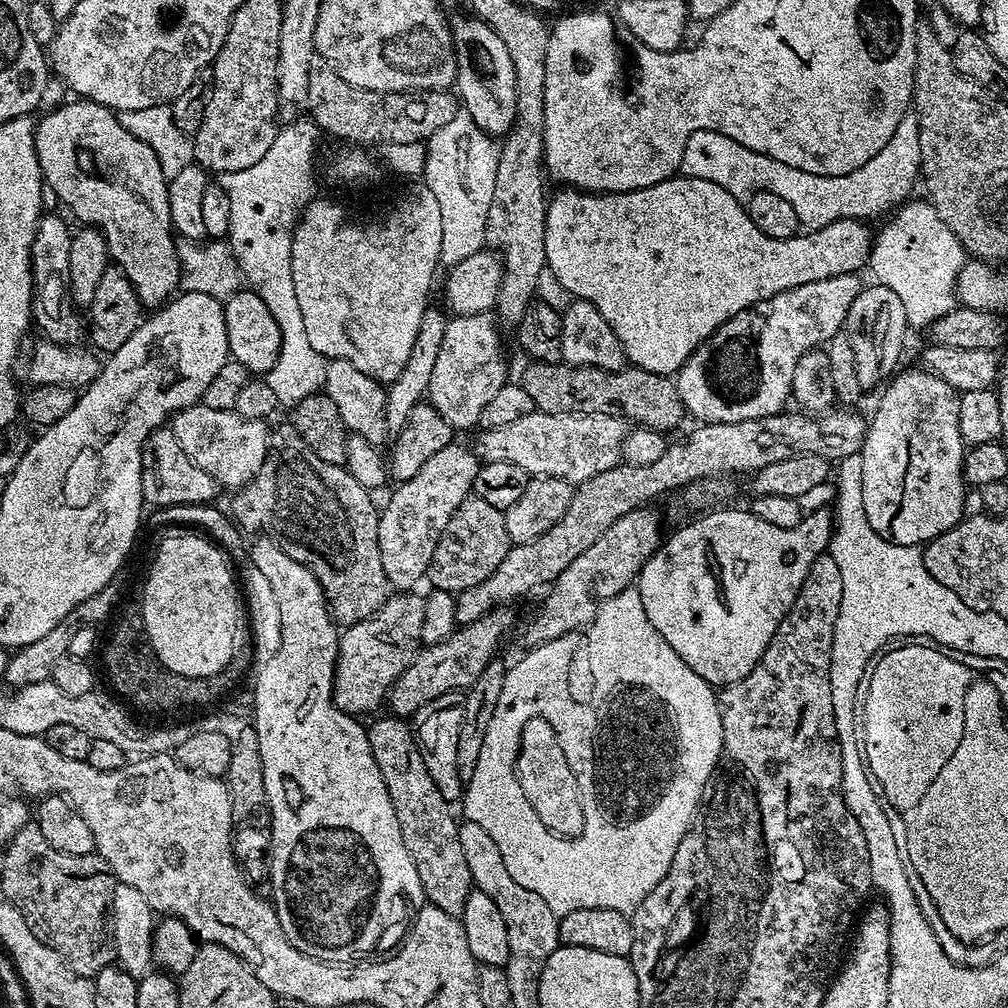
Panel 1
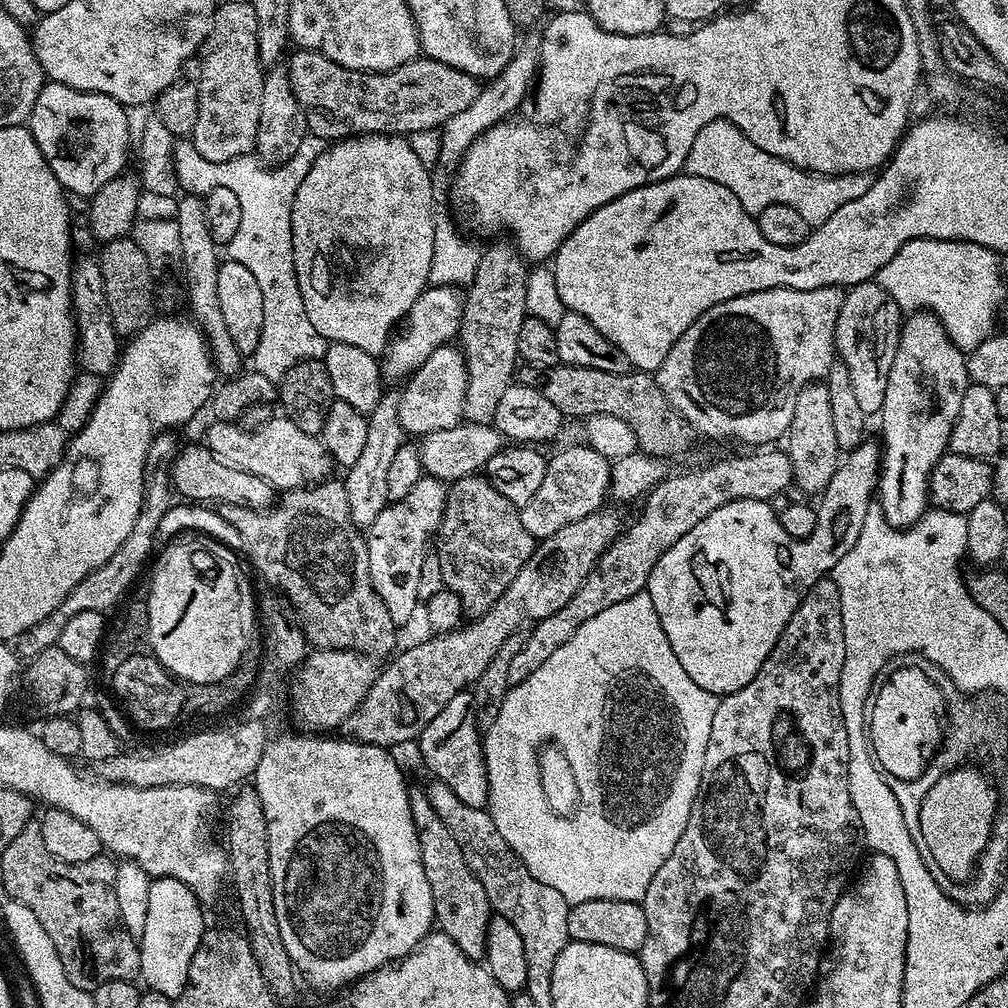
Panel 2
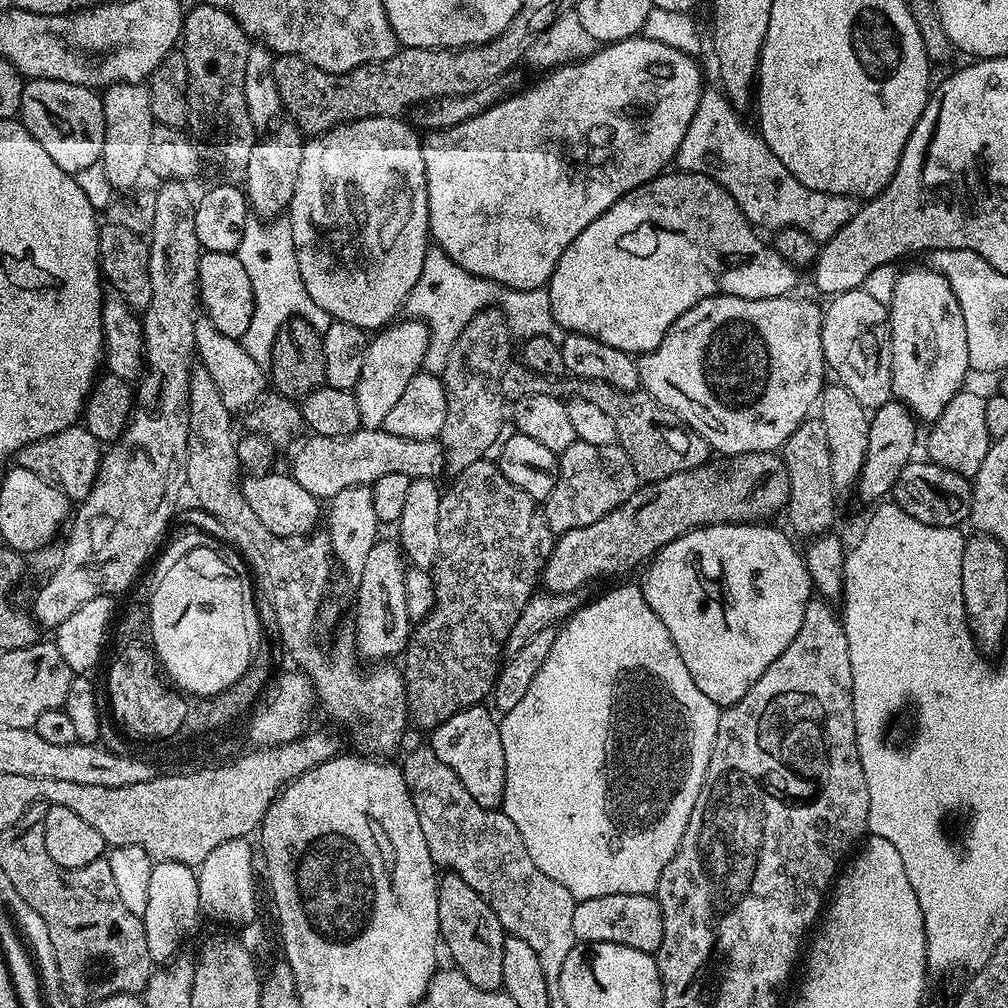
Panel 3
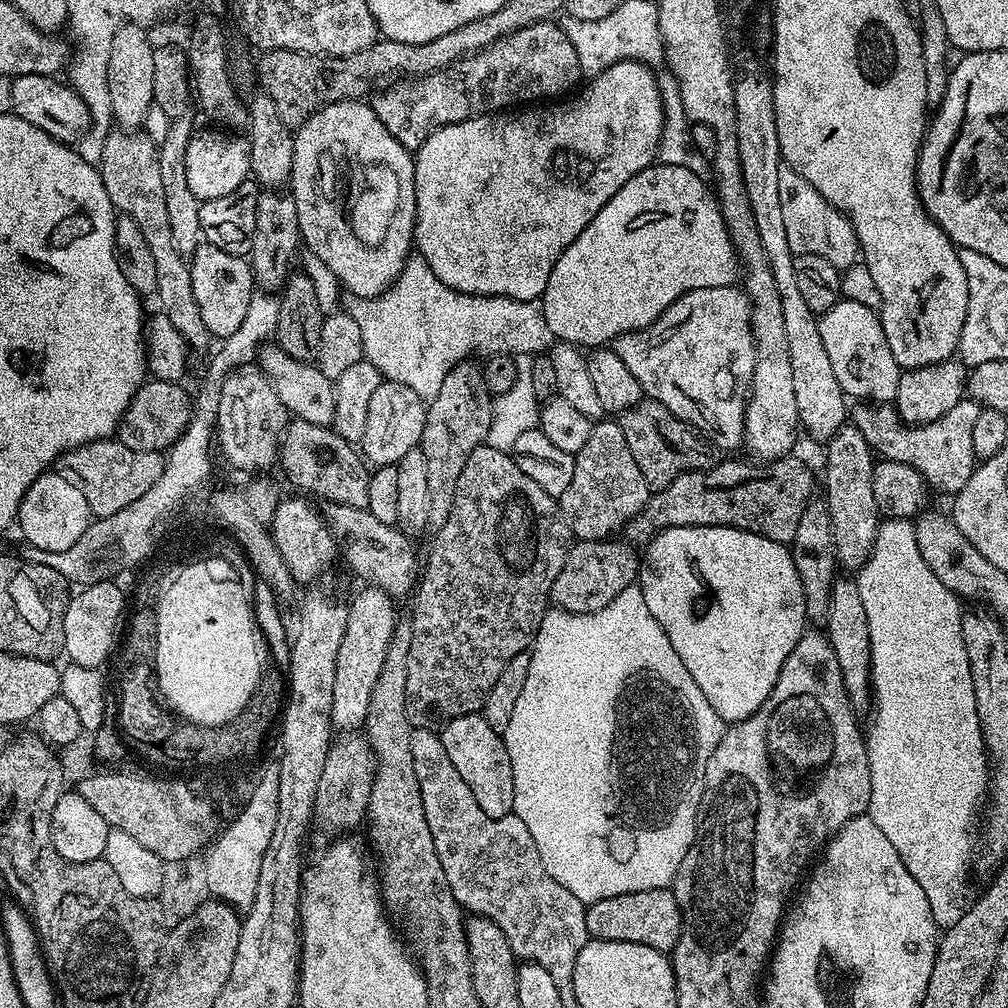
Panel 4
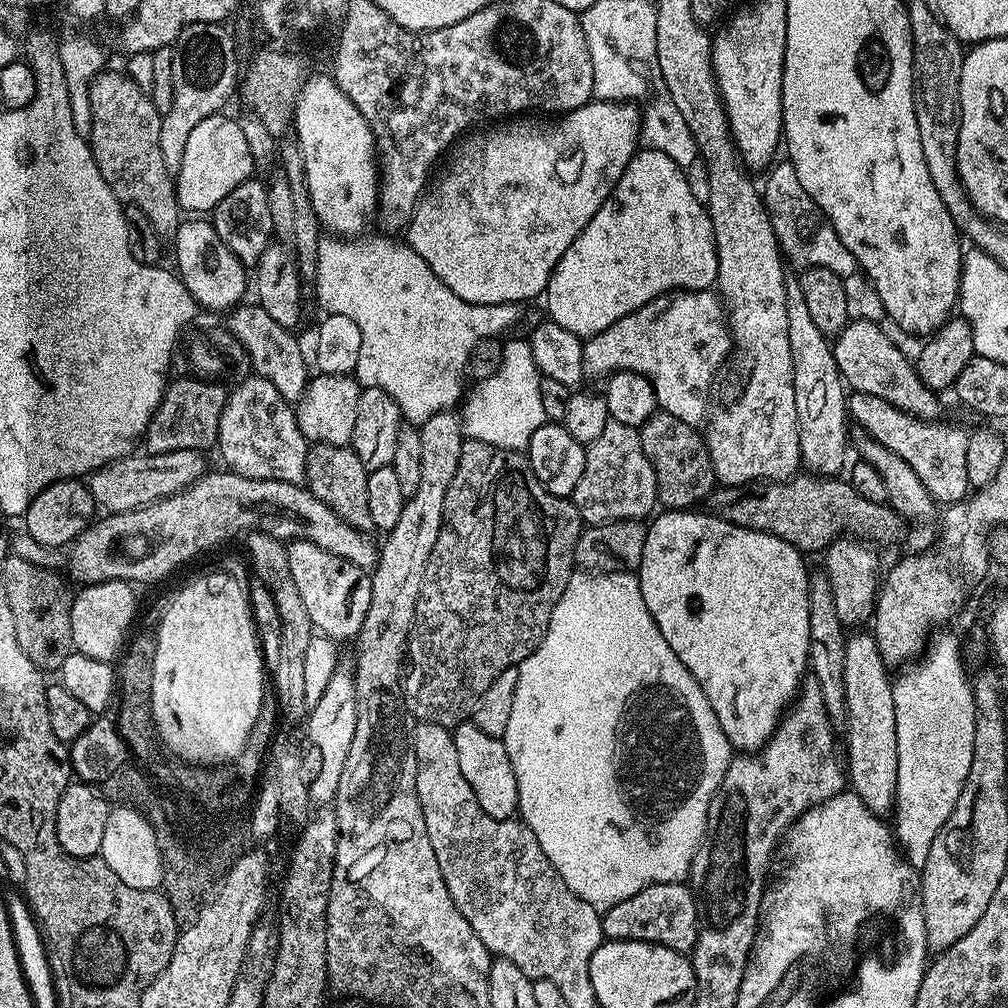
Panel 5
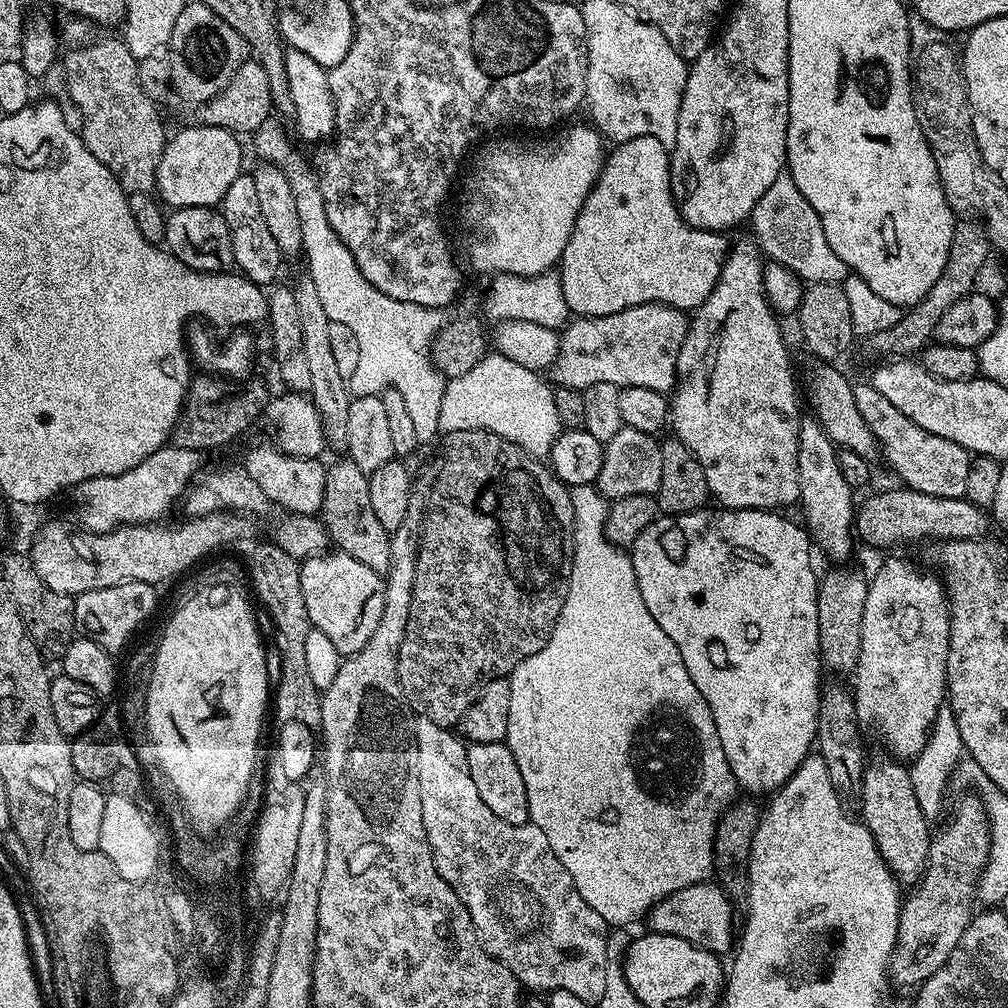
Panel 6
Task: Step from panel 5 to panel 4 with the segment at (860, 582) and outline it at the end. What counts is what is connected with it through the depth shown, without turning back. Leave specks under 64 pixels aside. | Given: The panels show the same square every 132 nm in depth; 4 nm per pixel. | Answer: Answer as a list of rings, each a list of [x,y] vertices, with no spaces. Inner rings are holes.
[[[845,422],[832,435],[826,442],[826,448],[828,453],[824,456],[822,488],[824,484],[823,499],[830,514],[836,562],[841,569],[859,570],[870,558],[882,523],[878,502],[874,502],[874,489],[870,486],[874,453],[866,438],[862,438],[862,430],[855,428],[851,422]]]

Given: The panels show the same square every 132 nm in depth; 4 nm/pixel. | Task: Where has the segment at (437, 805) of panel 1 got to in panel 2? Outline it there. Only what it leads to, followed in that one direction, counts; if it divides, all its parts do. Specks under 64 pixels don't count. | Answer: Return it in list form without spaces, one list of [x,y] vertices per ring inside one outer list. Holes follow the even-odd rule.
[[[409,787],[408,801],[410,814],[414,818],[414,826],[418,834],[418,846],[422,854],[422,870],[426,870],[426,882],[430,882],[430,894],[434,902],[435,927],[466,954],[466,958],[483,961],[486,950],[486,930],[488,923],[484,921],[484,903],[487,902],[486,890],[482,890],[482,882],[470,870],[464,858],[464,852],[456,836],[446,826],[430,806],[428,793],[423,787]]]

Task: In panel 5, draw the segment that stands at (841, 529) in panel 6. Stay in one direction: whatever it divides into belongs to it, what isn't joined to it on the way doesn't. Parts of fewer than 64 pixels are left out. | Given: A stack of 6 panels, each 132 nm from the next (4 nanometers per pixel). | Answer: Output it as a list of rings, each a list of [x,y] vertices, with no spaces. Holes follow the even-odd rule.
[[[788,278],[785,279],[784,285],[786,286],[786,322],[790,322],[790,358],[792,359],[792,373],[794,374],[794,406],[798,410],[798,426],[800,427],[800,463],[809,473],[817,476],[830,476],[833,478],[839,477],[840,472],[849,463],[848,448],[850,452],[850,440],[848,444],[848,423],[850,424],[850,417],[848,414],[848,396],[846,395],[846,385],[844,377],[841,376],[836,359],[832,353],[832,344],[829,337],[822,334],[822,330],[818,330],[818,325],[815,324],[814,318],[810,318],[810,310],[806,307],[806,298],[802,298],[802,290],[800,289],[799,279]]]

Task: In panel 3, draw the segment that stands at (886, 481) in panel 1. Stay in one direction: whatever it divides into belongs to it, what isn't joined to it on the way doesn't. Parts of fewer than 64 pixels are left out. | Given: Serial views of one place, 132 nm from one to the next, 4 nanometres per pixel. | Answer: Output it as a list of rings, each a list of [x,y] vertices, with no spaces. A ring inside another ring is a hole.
[[[931,267],[901,271],[894,282],[888,309],[888,338],[892,350],[892,394],[913,414],[925,422],[937,420],[946,410],[950,398],[965,387],[964,379],[970,376],[968,351],[966,350],[966,322],[962,318],[962,306],[950,282]]]

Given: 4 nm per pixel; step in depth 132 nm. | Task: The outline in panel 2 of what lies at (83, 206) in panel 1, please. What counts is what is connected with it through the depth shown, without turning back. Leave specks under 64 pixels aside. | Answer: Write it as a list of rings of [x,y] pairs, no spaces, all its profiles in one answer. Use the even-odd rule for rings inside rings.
[[[46,82],[40,87],[26,127],[60,185],[73,197],[90,198],[125,171],[128,116],[124,112],[125,105],[106,94],[79,92],[65,84]]]

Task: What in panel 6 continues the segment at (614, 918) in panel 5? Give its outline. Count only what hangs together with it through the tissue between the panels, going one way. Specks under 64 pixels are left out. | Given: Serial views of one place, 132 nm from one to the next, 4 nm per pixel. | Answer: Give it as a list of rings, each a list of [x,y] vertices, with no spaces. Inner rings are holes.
[[[705,882],[686,886],[674,894],[659,900],[649,910],[646,924],[651,931],[658,934],[670,934],[674,938],[682,938],[699,948],[717,954],[731,953],[732,944],[732,904],[727,892],[716,882]]]

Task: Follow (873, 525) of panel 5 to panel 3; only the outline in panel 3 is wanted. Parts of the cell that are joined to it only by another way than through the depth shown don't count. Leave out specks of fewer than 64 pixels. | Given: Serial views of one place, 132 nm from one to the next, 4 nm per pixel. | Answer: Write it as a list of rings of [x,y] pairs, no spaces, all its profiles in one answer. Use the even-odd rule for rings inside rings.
[[[747,452],[741,456],[717,460],[720,460],[717,464],[707,463],[689,472],[670,474],[670,478],[645,483],[637,487],[636,492],[630,494],[626,502],[622,502],[622,506],[598,518],[598,522],[590,522],[590,526],[578,526],[578,530],[559,533],[555,537],[550,558],[544,564],[543,587],[549,592],[580,592],[583,584],[590,583],[598,576],[608,576],[611,572],[628,572],[636,567],[639,569],[667,544],[695,528],[705,528],[711,524],[768,522],[779,508],[781,511],[787,505],[790,474],[783,459],[776,452]]]

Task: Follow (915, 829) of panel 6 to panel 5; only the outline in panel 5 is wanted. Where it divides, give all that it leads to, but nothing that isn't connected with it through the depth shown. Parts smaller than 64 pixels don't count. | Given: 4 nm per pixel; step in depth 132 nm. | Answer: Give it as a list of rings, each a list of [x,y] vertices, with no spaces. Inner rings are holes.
[[[868,630],[853,631],[846,639],[846,780],[864,805],[875,816],[884,818],[896,807],[898,786],[898,730],[894,718],[893,681],[890,676],[888,680],[890,668],[878,650],[875,635],[864,631]]]

